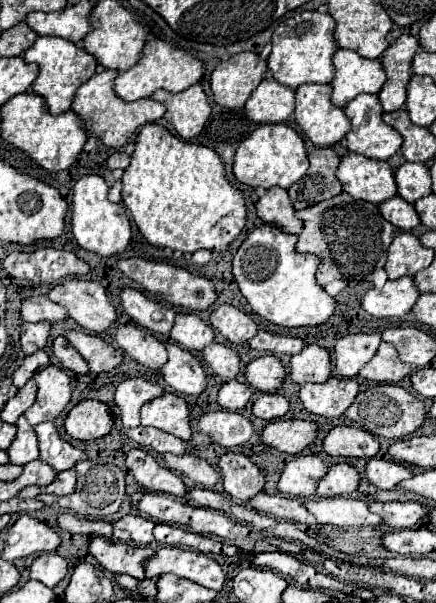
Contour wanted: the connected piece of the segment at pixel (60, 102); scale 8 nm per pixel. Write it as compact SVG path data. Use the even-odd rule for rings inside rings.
M40 36L26 52L24 52L24 60L26 62L34 62L38 64L38 78L32 84L32 92L42 96L46 100L48 110L56 116L62 112L70 110L74 92L94 76L98 62L92 60L90 54L86 54L80 46L64 40L64 38L56 38L56 36Z

